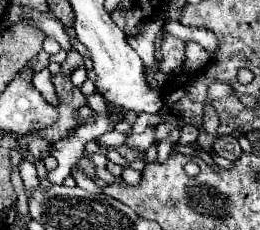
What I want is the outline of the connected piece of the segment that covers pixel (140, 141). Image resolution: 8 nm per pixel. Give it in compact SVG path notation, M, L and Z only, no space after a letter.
M147 126L145 132L141 132L141 134L129 134L127 146L135 148L135 150L147 150L153 144L153 136L155 136L155 126Z

